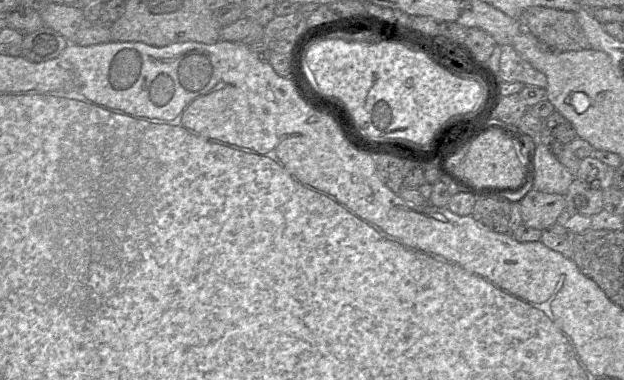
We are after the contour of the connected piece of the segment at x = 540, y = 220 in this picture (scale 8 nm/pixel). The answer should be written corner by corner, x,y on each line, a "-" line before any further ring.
530,191
521,201
523,224
541,231
549,229
566,210
564,195

